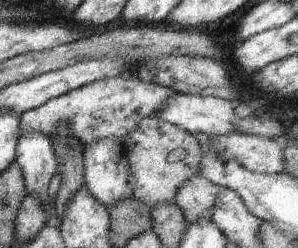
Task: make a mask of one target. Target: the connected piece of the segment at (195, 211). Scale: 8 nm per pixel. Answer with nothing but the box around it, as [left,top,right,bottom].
[175,174,221,224]

